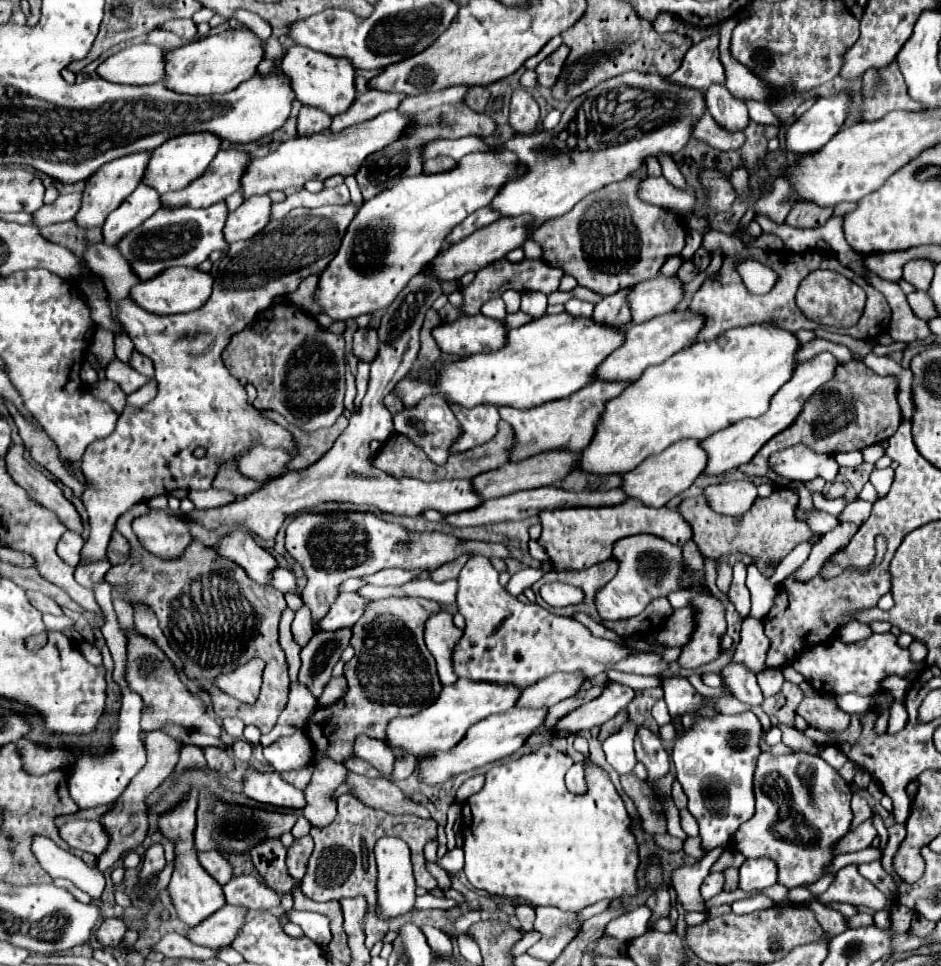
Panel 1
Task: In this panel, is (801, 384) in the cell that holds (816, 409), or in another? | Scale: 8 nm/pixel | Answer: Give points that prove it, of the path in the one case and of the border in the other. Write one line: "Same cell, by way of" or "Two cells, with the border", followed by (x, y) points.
Two cells, with the border (783, 431), (791, 427), (791, 424), (794, 424), (794, 421), (801, 415), (805, 404), (810, 402), (810, 399), (826, 383), (831, 382), (838, 368)

